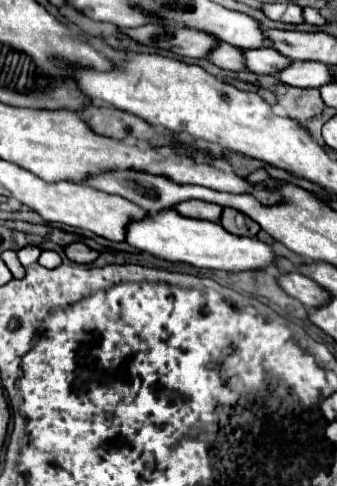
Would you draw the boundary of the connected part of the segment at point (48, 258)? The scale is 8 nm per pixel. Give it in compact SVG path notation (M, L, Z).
M43 251L41 257L39 257L39 265L49 267L49 269L55 269L55 267L61 265L61 257L55 251Z

